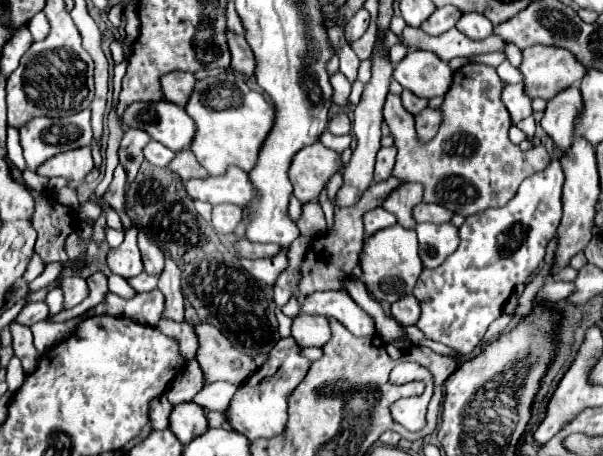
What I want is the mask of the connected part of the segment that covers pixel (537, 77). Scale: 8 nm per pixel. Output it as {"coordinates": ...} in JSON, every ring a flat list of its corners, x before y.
{"coordinates":[[534,44,524,50,520,72,524,74,524,86,532,98,550,100,560,90,580,82,586,74,586,66,582,66,570,50]]}

